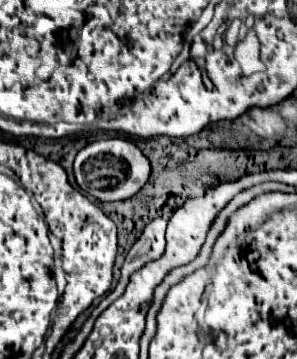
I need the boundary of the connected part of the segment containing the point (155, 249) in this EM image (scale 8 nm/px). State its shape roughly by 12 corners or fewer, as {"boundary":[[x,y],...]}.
{"boundary":[[153,219],[129,249],[117,287],[93,309],[95,319],[123,295],[129,277],[165,253],[165,219]]}

